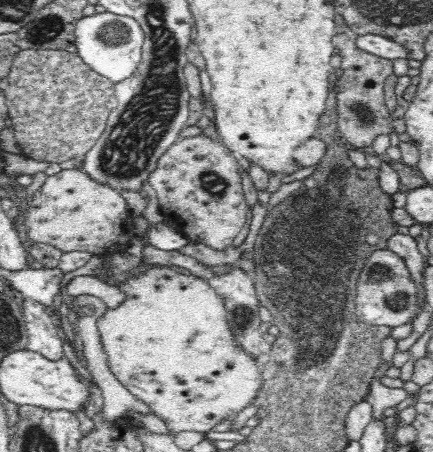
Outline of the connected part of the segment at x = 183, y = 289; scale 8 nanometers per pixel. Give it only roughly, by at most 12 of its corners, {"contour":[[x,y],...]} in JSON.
{"contour":[[153,266],[96,319],[110,372],[171,431],[263,386],[222,296]]}

